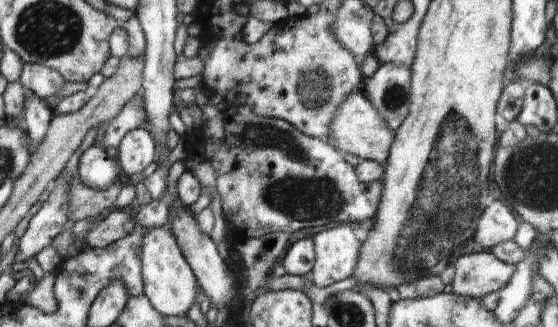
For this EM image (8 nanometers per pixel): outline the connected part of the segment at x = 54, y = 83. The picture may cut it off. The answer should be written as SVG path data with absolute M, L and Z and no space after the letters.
M23 62L23 65L19 82L25 89L38 95L40 99L58 95L62 91L62 87L66 85L65 78L50 67L26 62Z

